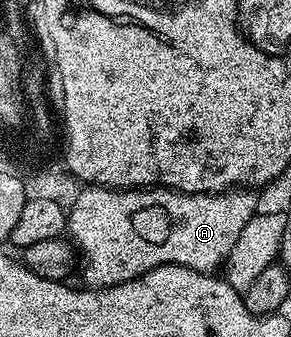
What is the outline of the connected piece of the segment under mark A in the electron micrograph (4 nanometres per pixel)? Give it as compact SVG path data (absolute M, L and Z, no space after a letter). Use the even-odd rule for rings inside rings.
M86 185L84 188L81 188L81 191L77 194L77 199L73 202L73 207L70 205L67 210L67 238L70 243L79 251L80 257L81 254L85 257L85 267L81 270L81 278L86 287L89 288L104 288L107 286L118 286L119 284L123 284L124 282L130 282L132 278L138 278L139 276L143 276L148 272L148 270L154 270L155 268L159 268L160 266L182 266L183 268L191 268L192 270L199 270L202 272L213 272L216 271L216 266L219 267L226 261L229 253L232 248L235 246L235 242L239 238L239 234L243 232L243 228L247 226L247 222L251 220L254 214L258 213L259 206L257 206L257 198L253 192L246 192L241 188L234 188L228 192L222 192L220 194L182 194L179 190L167 190L164 188L110 188L107 186L91 186Z

